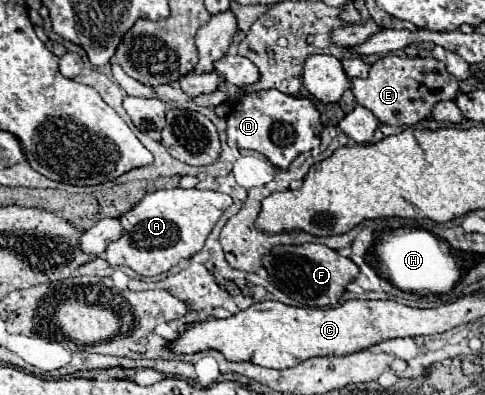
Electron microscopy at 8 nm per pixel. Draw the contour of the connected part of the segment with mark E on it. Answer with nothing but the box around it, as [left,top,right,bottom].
[352,54,458,126]

